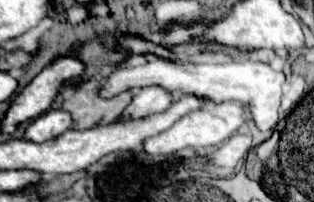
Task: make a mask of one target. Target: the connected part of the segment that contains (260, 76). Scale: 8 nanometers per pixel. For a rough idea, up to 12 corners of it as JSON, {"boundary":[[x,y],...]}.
{"boundary":[[152,58],[118,66],[100,98],[146,86],[212,104],[242,102],[268,139],[284,74],[264,62]]}

